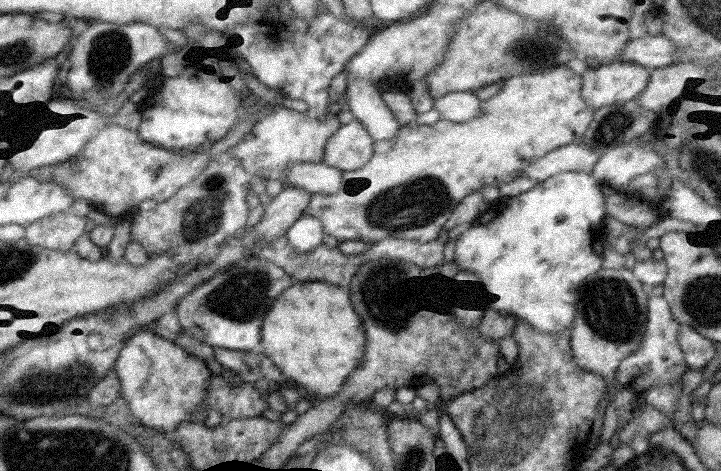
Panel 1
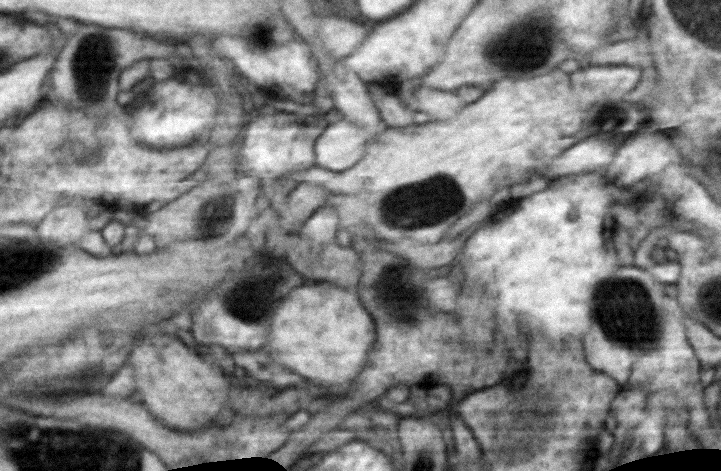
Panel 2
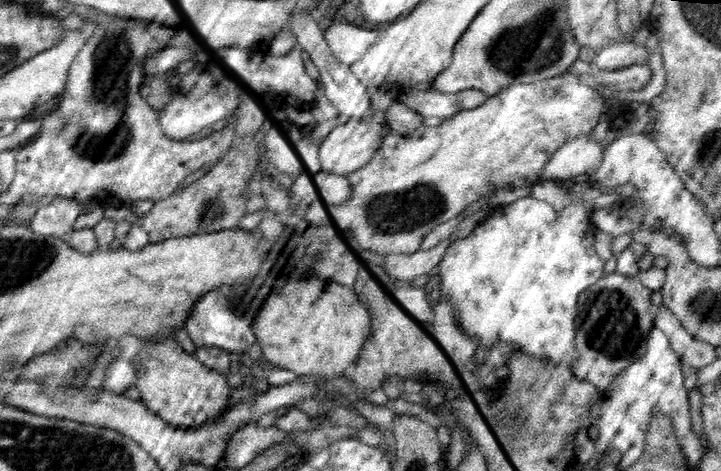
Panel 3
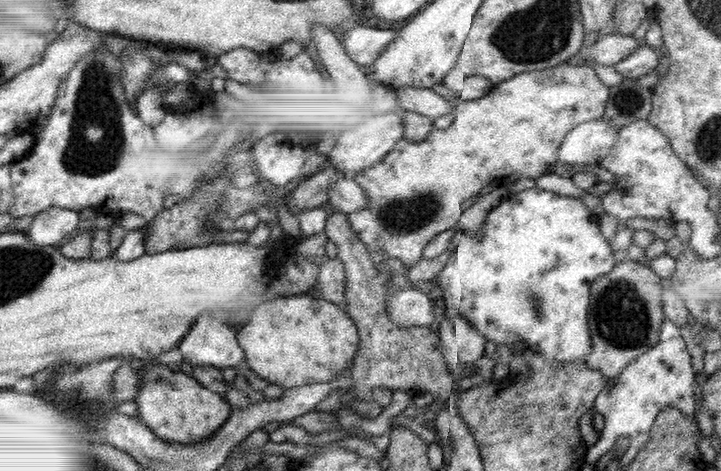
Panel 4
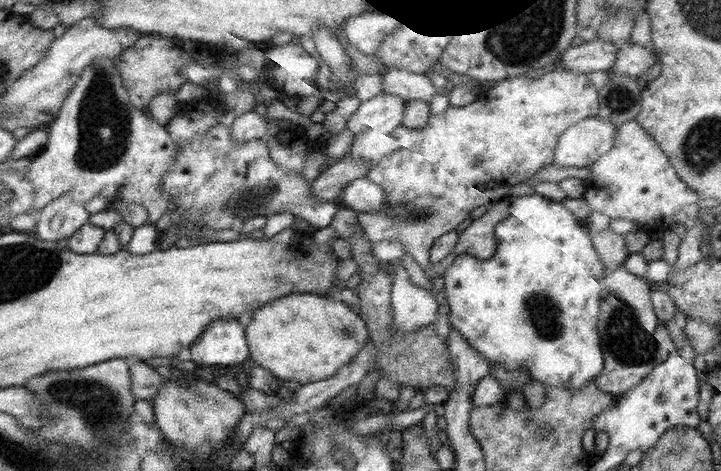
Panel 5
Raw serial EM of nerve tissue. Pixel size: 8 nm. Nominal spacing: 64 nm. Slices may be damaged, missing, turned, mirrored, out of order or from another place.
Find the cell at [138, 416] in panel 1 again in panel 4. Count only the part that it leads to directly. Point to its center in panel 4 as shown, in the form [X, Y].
[180, 411]

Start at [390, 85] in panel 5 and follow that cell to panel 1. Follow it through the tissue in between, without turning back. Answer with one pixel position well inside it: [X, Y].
[462, 107]

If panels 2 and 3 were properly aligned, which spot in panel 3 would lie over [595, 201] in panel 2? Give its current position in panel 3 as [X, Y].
[578, 206]

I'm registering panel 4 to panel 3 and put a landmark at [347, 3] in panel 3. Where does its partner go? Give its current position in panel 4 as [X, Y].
[356, 4]

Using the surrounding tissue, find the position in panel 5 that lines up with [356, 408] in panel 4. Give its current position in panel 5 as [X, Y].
[365, 405]

